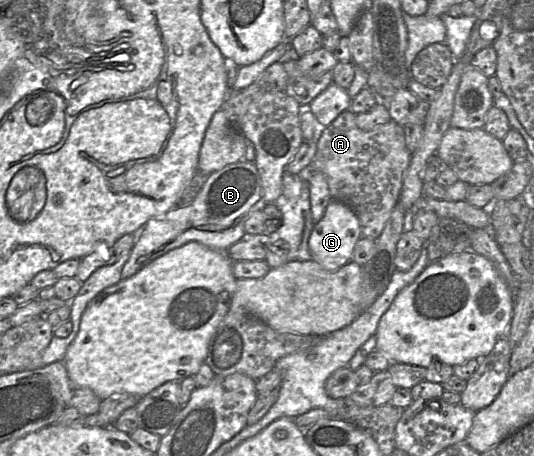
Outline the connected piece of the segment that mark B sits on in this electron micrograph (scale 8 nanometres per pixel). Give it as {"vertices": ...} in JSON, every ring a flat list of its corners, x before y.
{"vertices":[[241,160,211,173,189,205,174,207,159,217,151,218,144,228,136,231,137,240,123,266,121,279,130,278,154,259,191,241,227,251,246,233,244,223,250,211,261,204,261,179,253,161]]}

